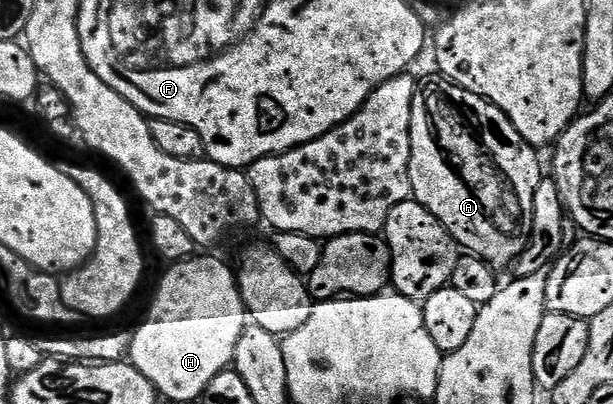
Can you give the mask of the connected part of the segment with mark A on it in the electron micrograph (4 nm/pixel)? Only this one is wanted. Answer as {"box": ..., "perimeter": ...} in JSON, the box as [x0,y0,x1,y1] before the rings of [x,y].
{"box":[410,76,544,268],"perimeter":[[[441,76],[435,77],[435,79],[435,82],[425,83],[423,81],[421,83],[412,104],[410,193],[413,201],[419,202],[424,208],[428,208],[428,212],[432,212],[432,216],[436,216],[436,220],[440,220],[440,224],[444,224],[446,231],[458,241],[458,245],[463,251],[474,254],[480,260],[484,260],[488,265],[495,268],[501,268],[501,266],[513,267],[521,258],[522,253],[526,251],[526,245],[530,243],[532,196],[536,196],[536,188],[542,183],[544,177],[542,162],[538,159],[539,151],[522,139],[520,132],[516,132],[512,120],[508,120],[508,116],[504,116],[504,112],[500,112],[500,108],[496,108],[496,104],[492,104],[488,100],[460,88],[455,82],[447,82]]]}

